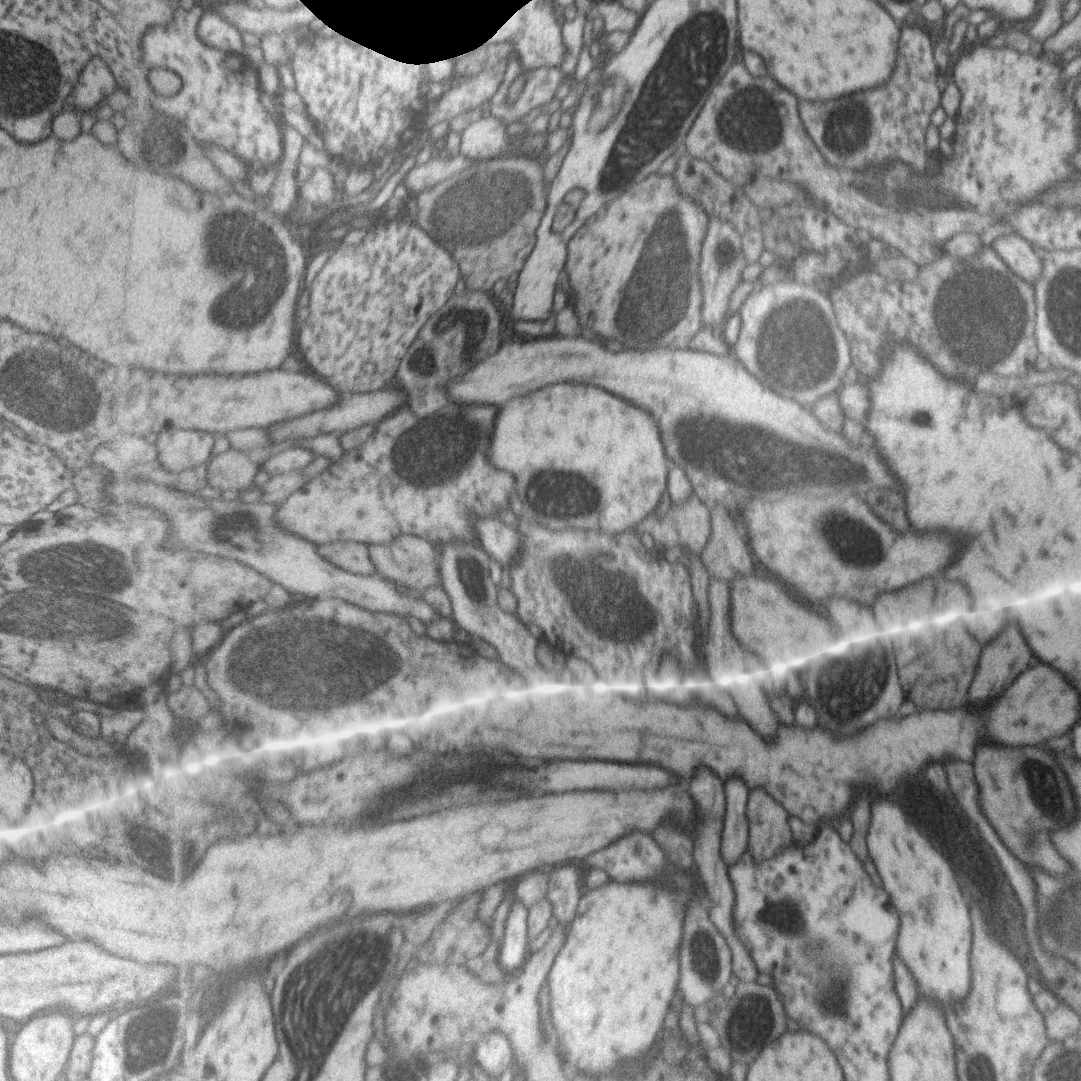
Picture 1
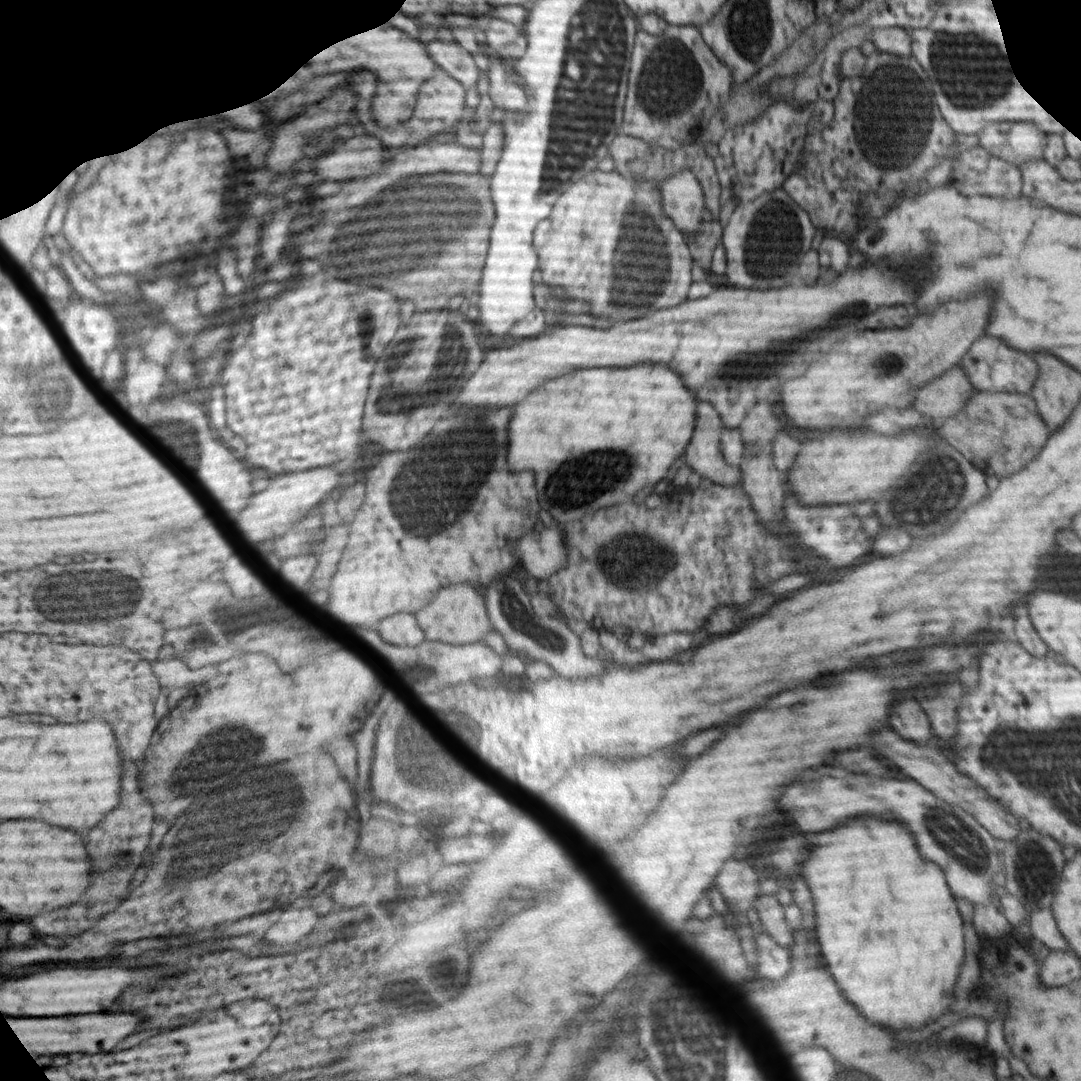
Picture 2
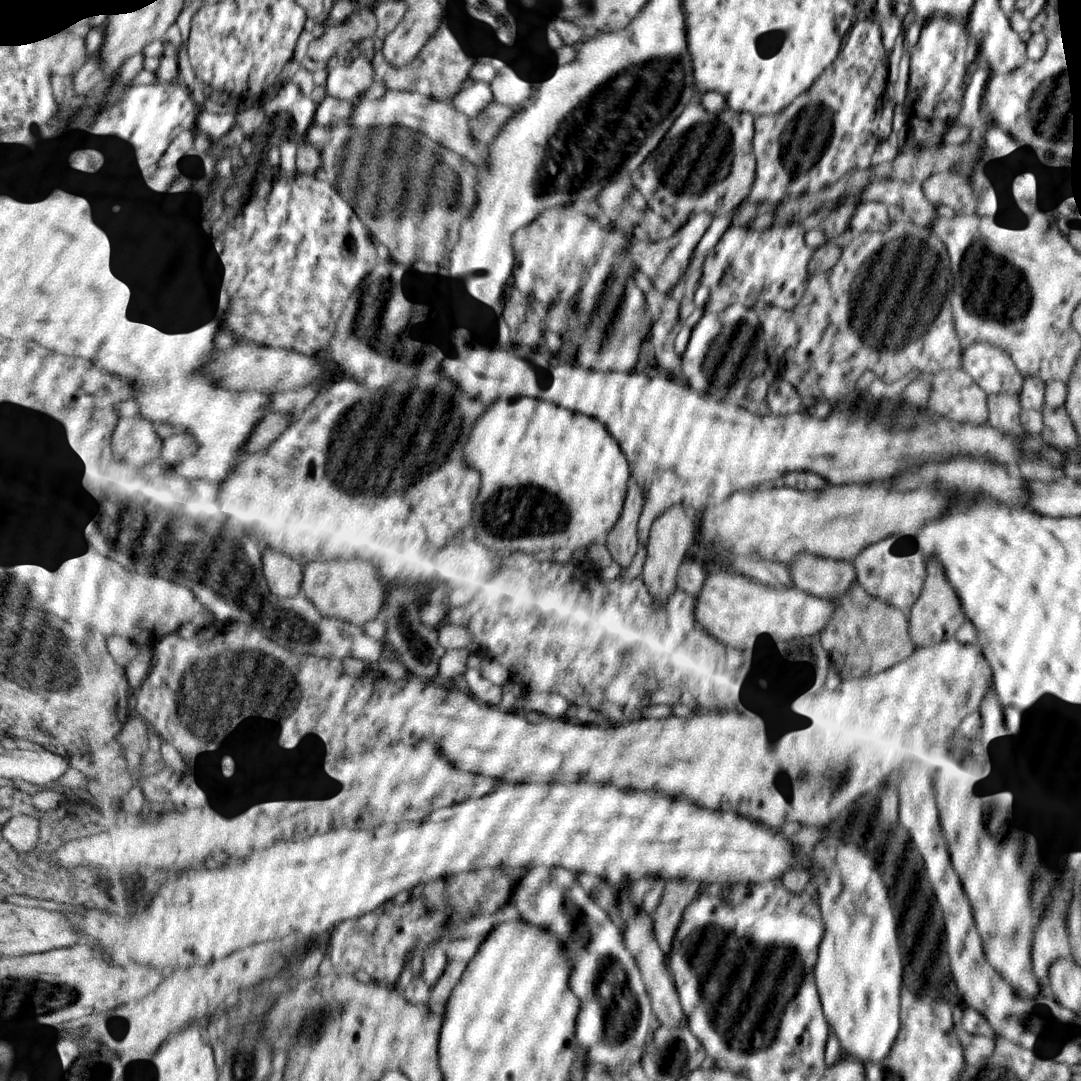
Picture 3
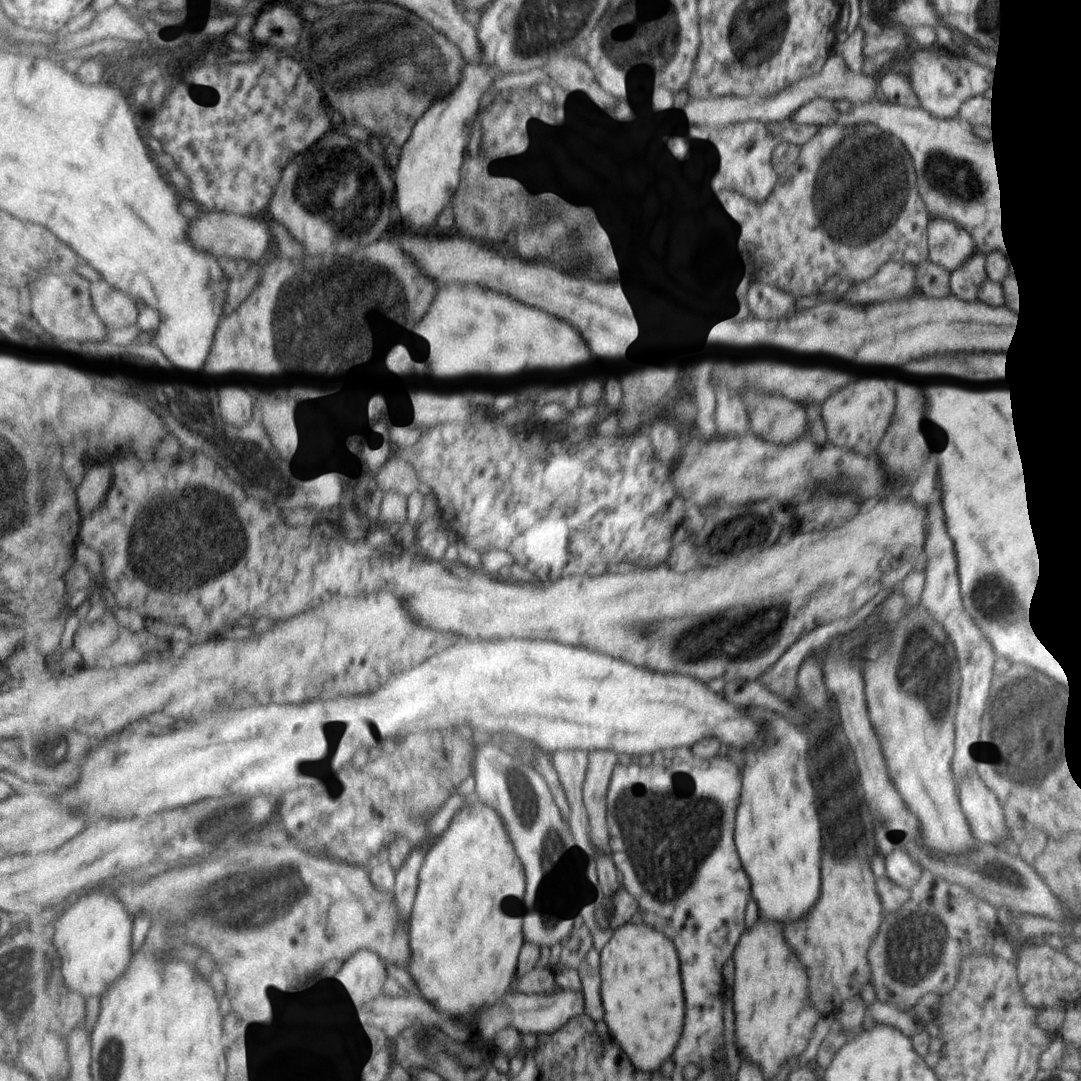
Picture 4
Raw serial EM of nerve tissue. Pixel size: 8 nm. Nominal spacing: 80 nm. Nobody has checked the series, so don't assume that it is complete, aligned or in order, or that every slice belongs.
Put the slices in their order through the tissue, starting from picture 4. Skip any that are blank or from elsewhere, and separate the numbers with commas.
4, 3, 2, 1

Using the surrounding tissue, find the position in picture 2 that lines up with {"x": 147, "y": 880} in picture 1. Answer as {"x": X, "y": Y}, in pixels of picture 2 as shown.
{"x": 408, "y": 1018}

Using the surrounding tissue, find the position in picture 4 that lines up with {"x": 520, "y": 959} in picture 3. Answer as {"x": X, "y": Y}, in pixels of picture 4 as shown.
{"x": 476, "y": 832}

